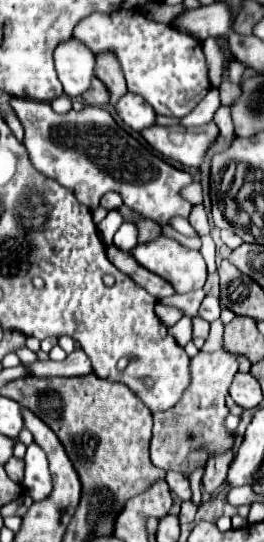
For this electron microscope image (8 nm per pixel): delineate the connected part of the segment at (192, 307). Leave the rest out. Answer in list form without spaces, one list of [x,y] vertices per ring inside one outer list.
[[[193,289],[193,291],[183,293],[183,295],[167,297],[167,299],[163,299],[163,303],[167,303],[167,305],[177,305],[179,309],[183,309],[185,315],[195,317],[195,315],[197,315],[197,309],[199,309],[199,305],[201,305],[201,301],[203,301],[203,297],[205,297],[205,289]]]

